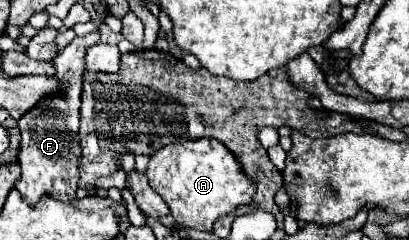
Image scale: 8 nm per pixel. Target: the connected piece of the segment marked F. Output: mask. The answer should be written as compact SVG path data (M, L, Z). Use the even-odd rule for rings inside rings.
M97 33L85 37L75 37L59 55L53 59L55 77L63 83L65 91L55 93L53 97L41 99L37 107L29 109L17 123L21 129L21 147L19 147L19 167L21 177L17 189L27 203L37 203L43 193L49 193L57 199L71 201L79 189L79 165L81 165L81 145L79 145L79 107L81 107L81 79L85 71L85 51L99 43Z

